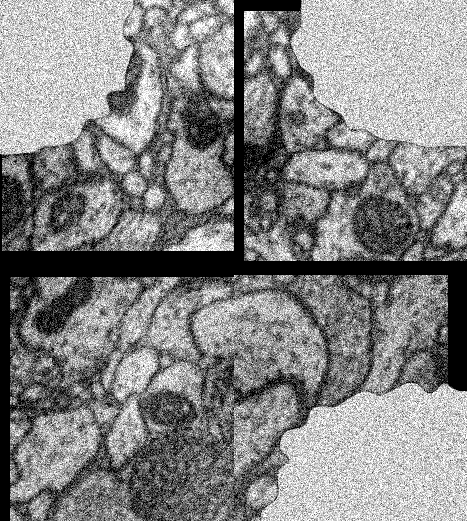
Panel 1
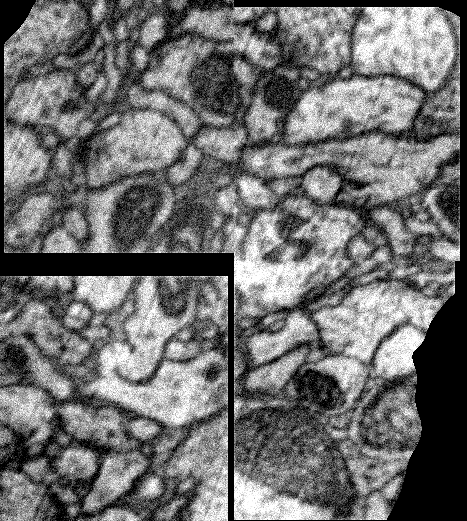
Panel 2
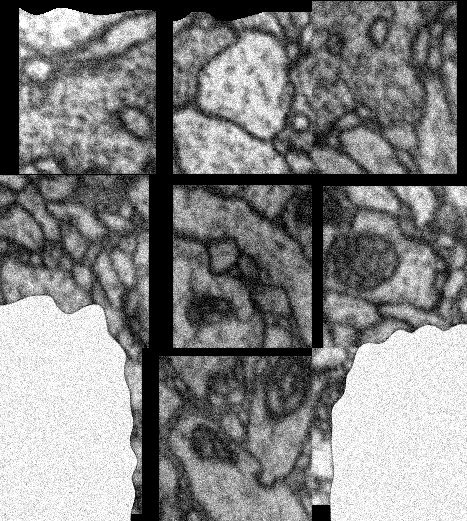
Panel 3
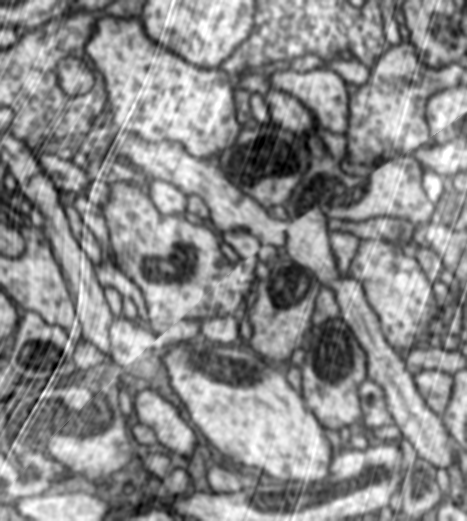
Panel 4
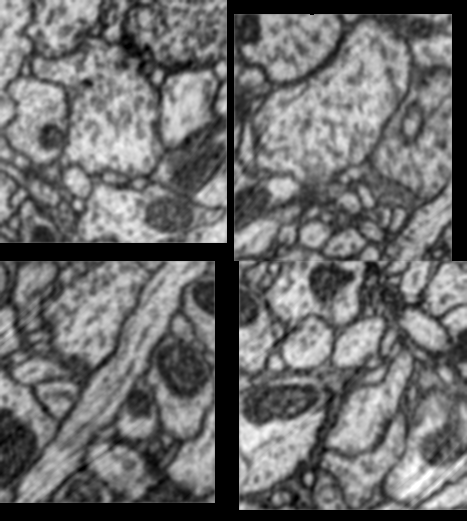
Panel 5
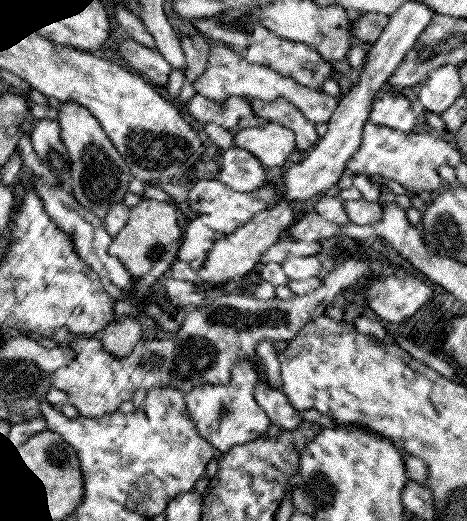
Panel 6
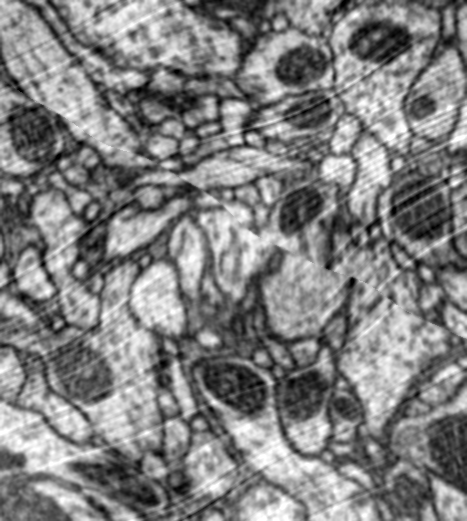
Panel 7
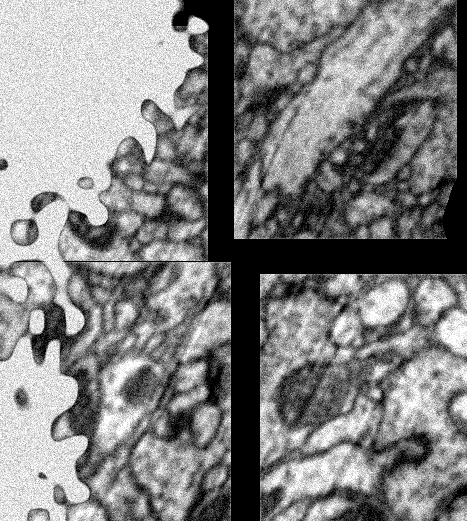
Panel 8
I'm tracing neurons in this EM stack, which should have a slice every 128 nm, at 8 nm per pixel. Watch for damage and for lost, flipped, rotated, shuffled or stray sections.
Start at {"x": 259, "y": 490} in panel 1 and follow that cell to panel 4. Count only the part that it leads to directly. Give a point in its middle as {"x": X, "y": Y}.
{"x": 167, "y": 198}

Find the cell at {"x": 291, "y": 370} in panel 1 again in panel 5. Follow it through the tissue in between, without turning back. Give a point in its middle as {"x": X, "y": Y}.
{"x": 287, "y": 19}

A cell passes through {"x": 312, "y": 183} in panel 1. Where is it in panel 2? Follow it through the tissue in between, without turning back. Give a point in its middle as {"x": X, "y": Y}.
{"x": 211, "y": 20}

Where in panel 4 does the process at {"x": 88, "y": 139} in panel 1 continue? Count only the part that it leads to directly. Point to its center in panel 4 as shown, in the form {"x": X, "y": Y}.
{"x": 375, "y": 414}

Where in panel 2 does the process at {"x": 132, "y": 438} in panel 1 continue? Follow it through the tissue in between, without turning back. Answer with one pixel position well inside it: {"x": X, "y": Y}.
{"x": 270, "y": 377}

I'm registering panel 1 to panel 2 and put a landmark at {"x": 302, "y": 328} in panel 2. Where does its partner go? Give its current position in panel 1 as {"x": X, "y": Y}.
{"x": 120, "y": 368}

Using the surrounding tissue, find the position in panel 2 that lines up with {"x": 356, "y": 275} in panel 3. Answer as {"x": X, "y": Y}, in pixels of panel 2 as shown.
{"x": 211, "y": 101}

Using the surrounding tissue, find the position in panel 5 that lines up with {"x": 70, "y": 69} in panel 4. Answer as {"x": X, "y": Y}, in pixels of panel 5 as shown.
{"x": 414, "y": 108}

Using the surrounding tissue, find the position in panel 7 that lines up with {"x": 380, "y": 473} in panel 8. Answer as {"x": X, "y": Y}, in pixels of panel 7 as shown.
{"x": 2, "y": 439}

